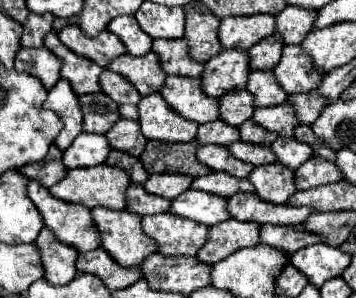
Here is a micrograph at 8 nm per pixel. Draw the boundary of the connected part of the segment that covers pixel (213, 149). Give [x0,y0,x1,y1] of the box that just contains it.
[197,145,253,177]

